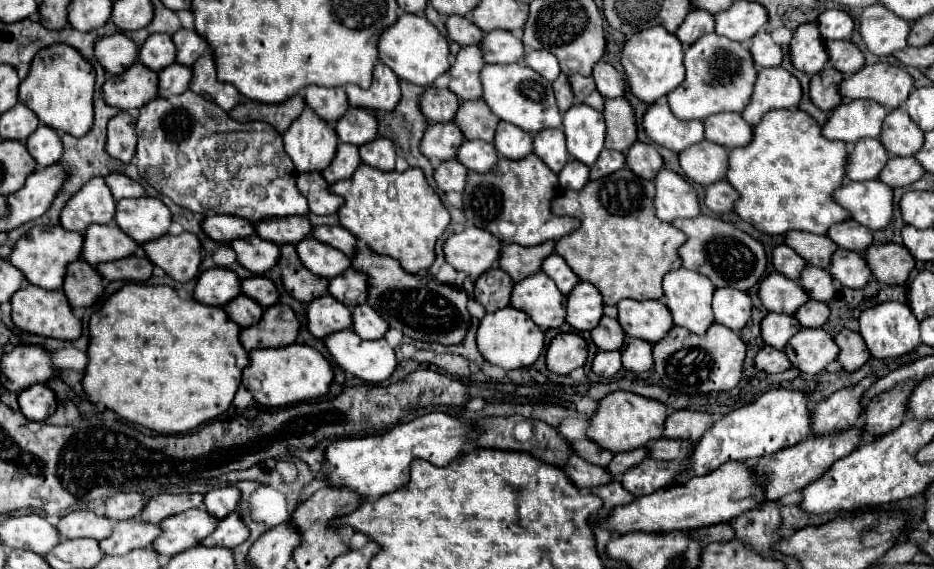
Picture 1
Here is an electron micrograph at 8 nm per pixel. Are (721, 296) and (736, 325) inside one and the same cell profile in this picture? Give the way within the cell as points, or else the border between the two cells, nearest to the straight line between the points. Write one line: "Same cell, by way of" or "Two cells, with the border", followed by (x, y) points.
Same cell, by way of (738, 320)

